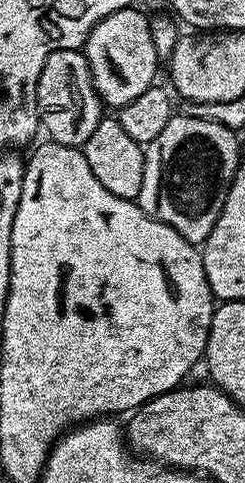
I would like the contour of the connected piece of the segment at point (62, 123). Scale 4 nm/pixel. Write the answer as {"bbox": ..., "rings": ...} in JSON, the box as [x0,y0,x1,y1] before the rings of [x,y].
{"bbox":[37,49,103,147],"rings":[[[57,49],[47,55],[43,71],[39,71],[37,84],[37,116],[42,130],[45,129],[48,140],[57,141],[60,145],[83,147],[95,127],[103,119],[101,97],[95,89],[91,77],[91,67],[84,52],[76,49]]]}

